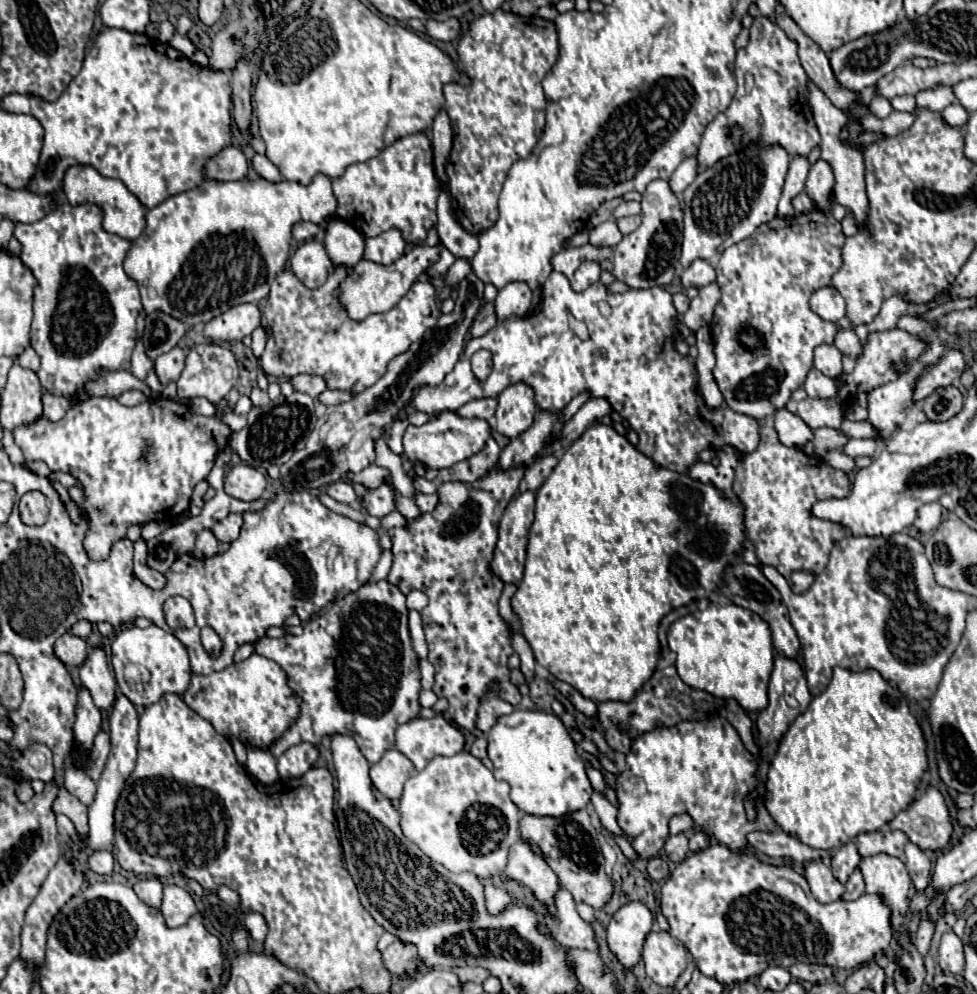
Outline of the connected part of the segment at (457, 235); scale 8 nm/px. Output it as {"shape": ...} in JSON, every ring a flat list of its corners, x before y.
{"shape":[[442,192,438,198,438,222,436,222,440,242,456,256,456,258,472,258,478,250,478,238,468,234,450,212,450,196]]}

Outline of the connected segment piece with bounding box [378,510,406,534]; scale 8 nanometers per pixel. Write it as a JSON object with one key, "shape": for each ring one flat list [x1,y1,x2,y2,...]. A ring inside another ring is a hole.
{"shape":[[394,510,392,514,386,514,384,518,380,518,380,530,378,530,378,534,386,532,386,530,390,530,394,526,404,526,404,524,406,524,406,518,398,510]]}

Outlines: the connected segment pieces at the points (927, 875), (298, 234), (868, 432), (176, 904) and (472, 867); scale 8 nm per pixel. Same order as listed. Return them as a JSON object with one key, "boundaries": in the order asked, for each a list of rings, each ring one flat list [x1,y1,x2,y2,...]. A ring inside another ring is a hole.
{"boundaries":[[[908,844,906,846,906,868,910,872,910,878,914,882,916,890,924,890,932,878,932,862,930,858,916,846]],[[298,222,298,224,294,226,292,236,294,236,294,240,300,244,300,242,306,242,306,240,314,238,316,232,318,232,318,226,316,226,316,224,312,224,312,222]],[[844,420,842,426,840,426,840,432,844,432,848,438,870,438,870,436,874,436,874,428,868,420,866,422]],[[172,884,172,886,164,886,164,900,162,900,160,912,166,924,170,928,176,928,186,924,186,920,196,914,196,904,184,888]],[[460,752,454,756,436,756,422,772,408,778,404,784,404,792,398,804,400,812,400,828,404,836,414,842,432,862,442,864,450,872,472,872,480,880,500,876,508,862,508,848,518,840,518,810,516,804,510,800,510,786,508,782,498,782,492,772,470,752],[472,804,484,804,498,810,508,808,506,816,506,832,500,840,498,848,484,854,484,856,470,856,468,850,462,846,460,838,460,820]]]}

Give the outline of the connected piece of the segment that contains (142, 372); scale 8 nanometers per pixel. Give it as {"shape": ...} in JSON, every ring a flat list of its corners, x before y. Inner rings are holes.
{"shape":[[138,340,131,356,131,373,144,382,148,372,153,368,153,362,146,356,141,340]]}

